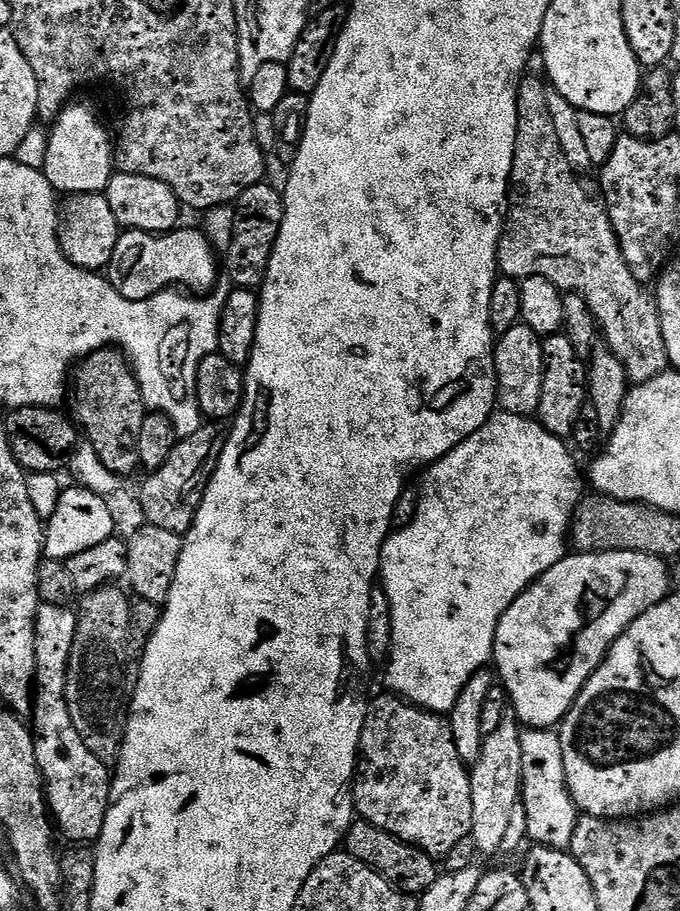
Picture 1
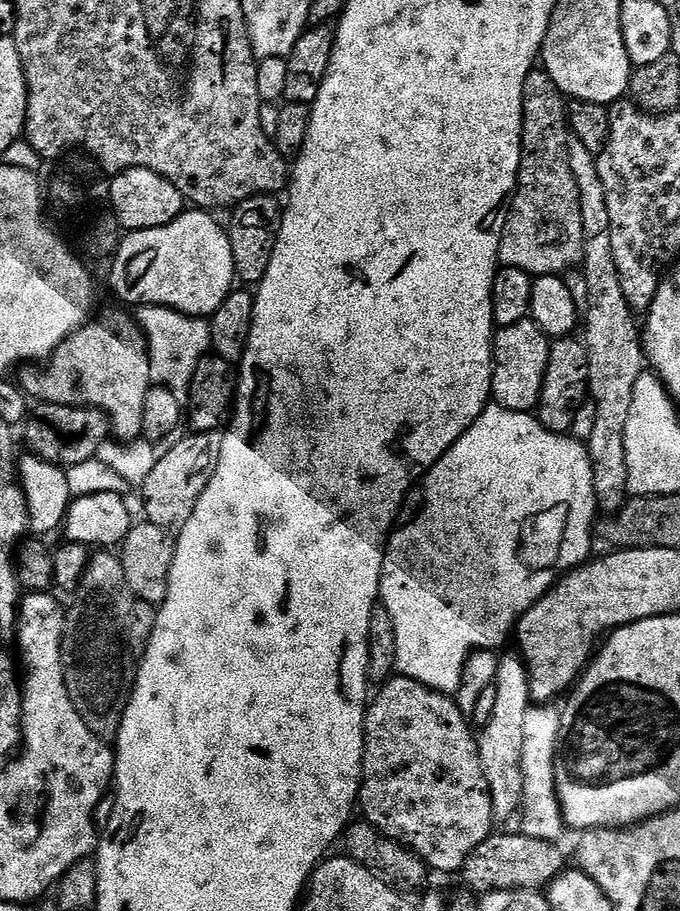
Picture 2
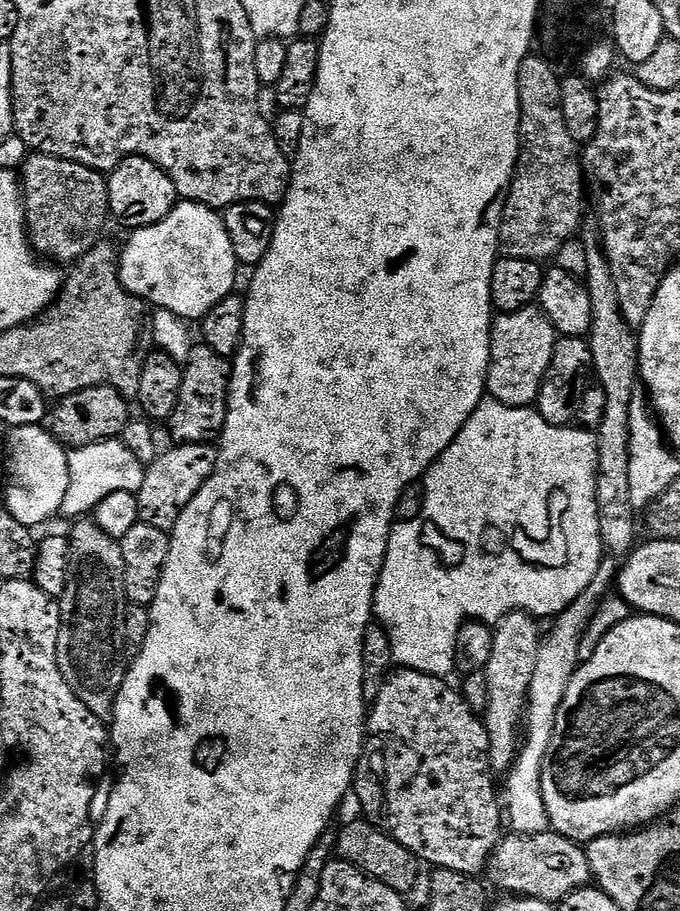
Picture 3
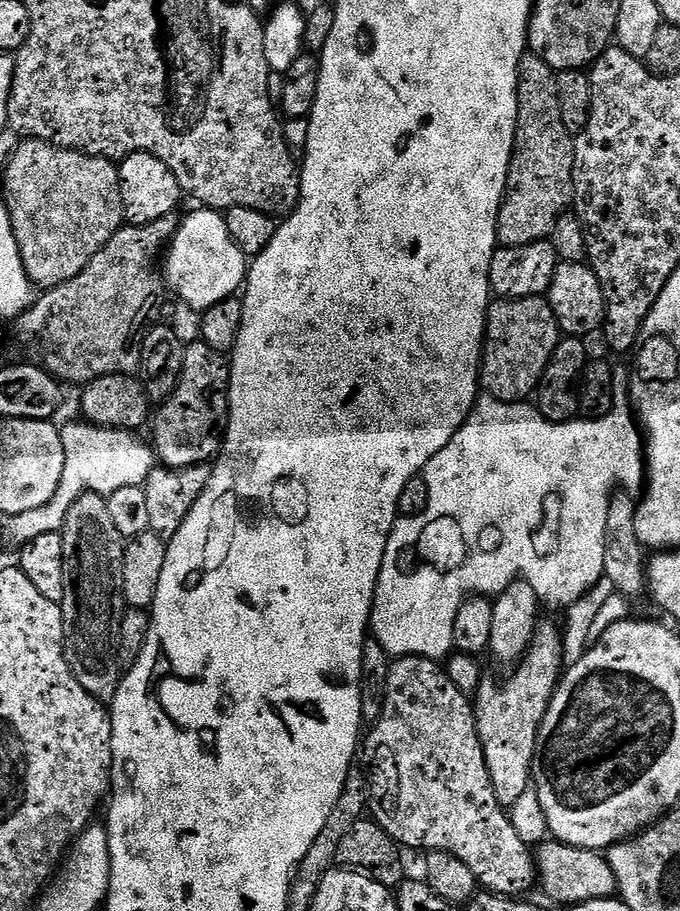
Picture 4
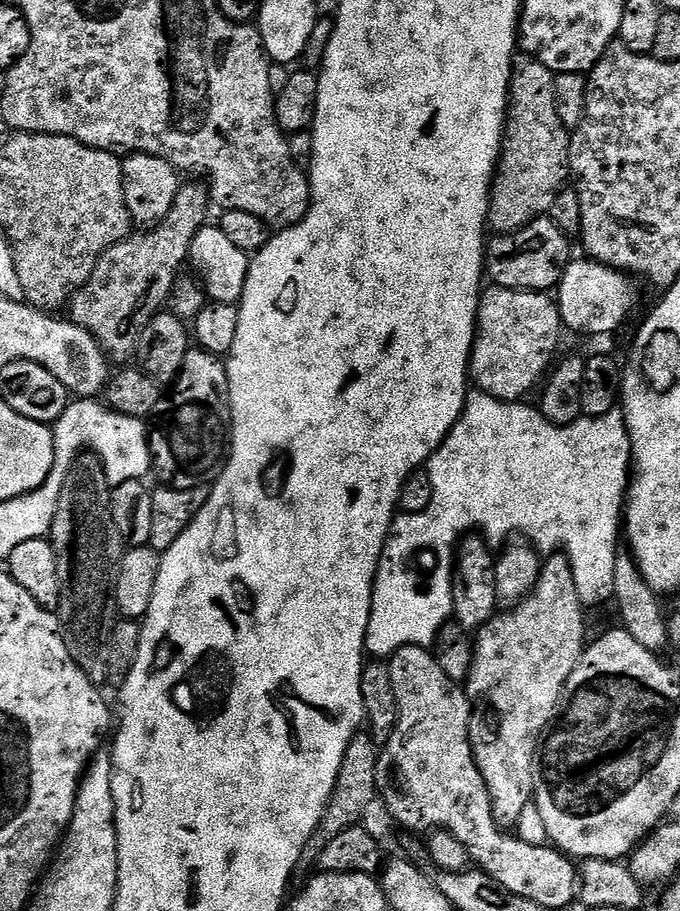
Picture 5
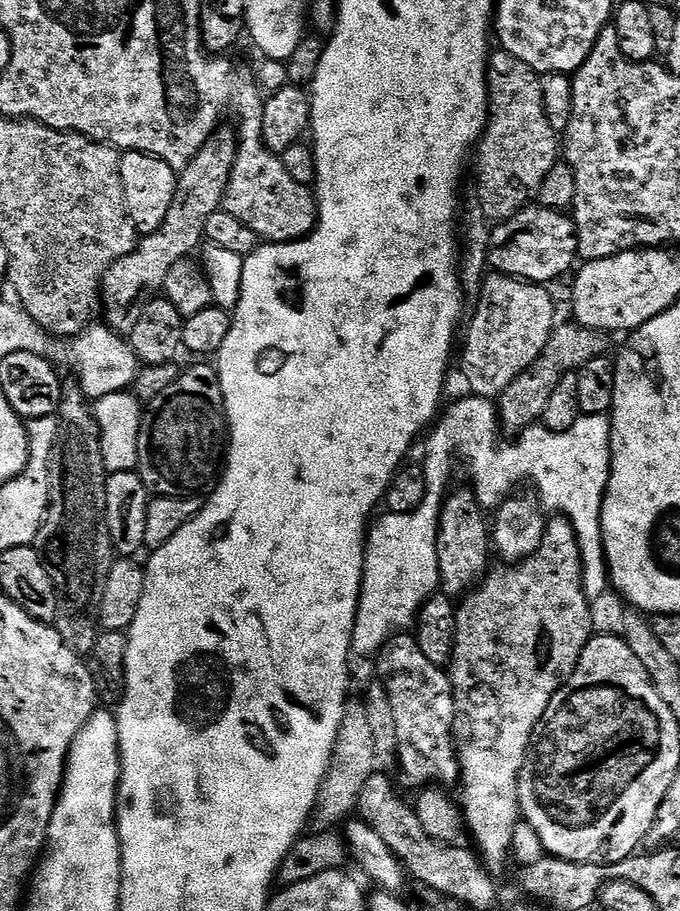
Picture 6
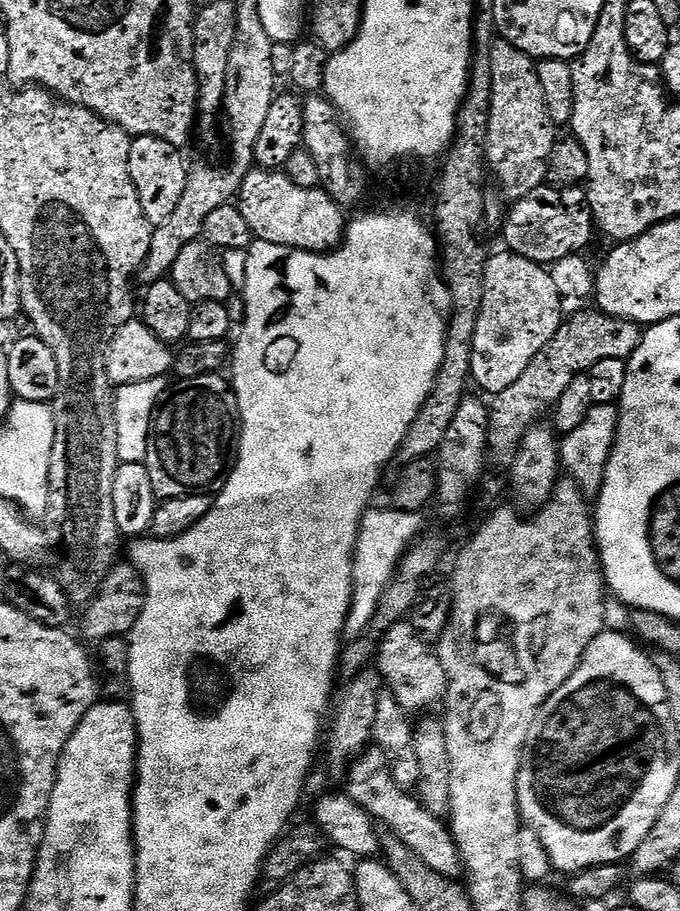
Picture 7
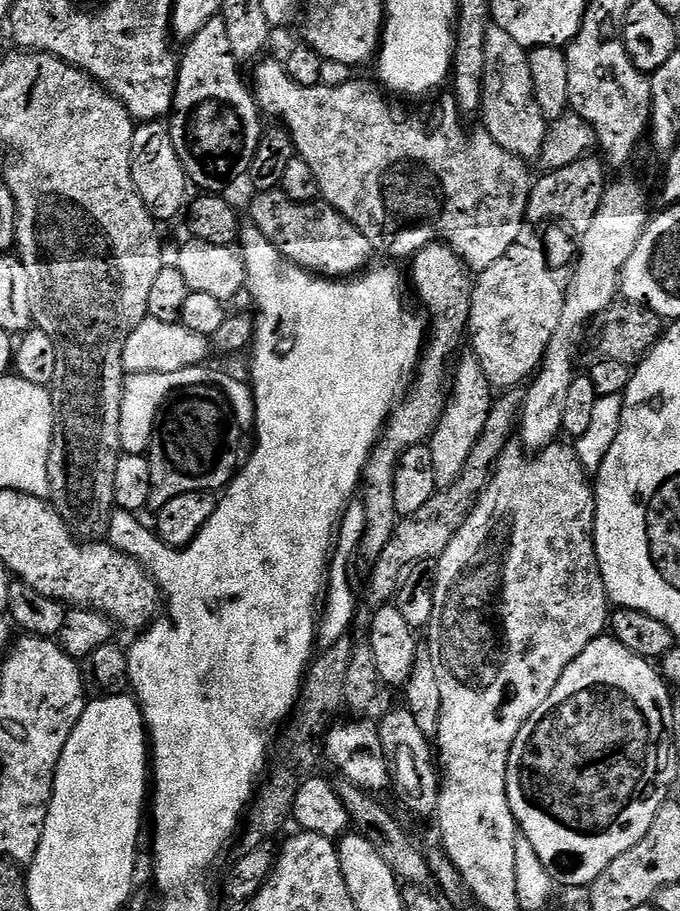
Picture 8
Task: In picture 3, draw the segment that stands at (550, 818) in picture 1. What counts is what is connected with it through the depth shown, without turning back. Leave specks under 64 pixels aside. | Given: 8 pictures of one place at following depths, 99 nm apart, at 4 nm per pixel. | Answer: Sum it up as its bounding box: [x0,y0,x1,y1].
[506,562,618,835]

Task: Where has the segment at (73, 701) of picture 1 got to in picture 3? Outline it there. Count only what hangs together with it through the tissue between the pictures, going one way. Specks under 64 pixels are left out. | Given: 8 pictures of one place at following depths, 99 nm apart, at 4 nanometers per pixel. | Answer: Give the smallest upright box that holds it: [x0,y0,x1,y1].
[58,518,130,718]

